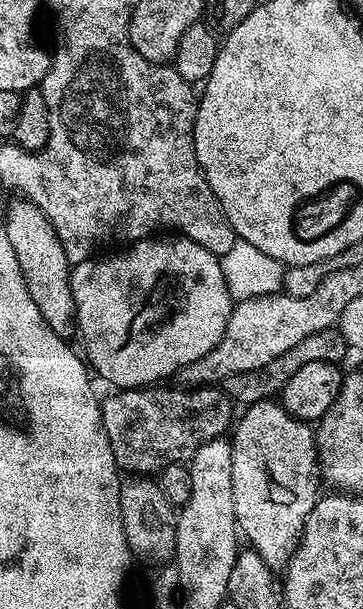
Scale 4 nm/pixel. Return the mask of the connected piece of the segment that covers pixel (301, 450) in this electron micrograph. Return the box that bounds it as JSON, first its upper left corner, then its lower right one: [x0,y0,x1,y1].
[230,400,320,572]

